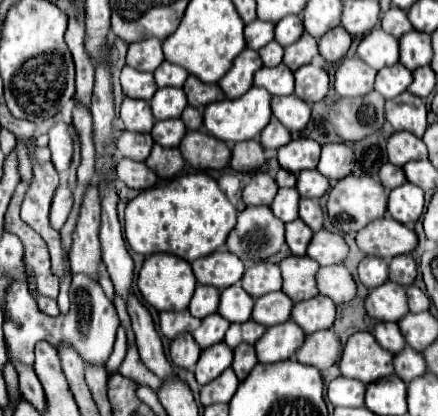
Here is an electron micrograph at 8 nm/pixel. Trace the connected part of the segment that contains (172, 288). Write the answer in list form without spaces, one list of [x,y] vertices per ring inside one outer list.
[[[154,253],[146,257],[140,275],[138,275],[138,289],[142,297],[158,311],[182,311],[188,307],[192,293],[196,289],[196,277],[188,261],[180,257],[172,257],[166,253]]]

